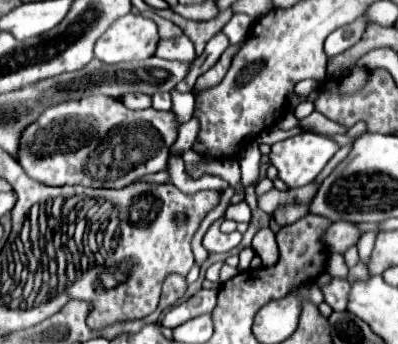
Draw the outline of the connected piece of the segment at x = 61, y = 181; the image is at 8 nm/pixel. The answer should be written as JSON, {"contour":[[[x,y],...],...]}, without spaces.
{"contour":[[[91,94],[81,100],[65,100],[47,106],[39,120],[29,124],[19,138],[17,162],[25,170],[25,174],[47,186],[65,186],[79,184],[91,188],[125,188],[135,180],[155,174],[167,168],[169,148],[177,138],[175,116],[171,112],[159,112],[153,108],[145,110],[129,110],[119,100]]]}

